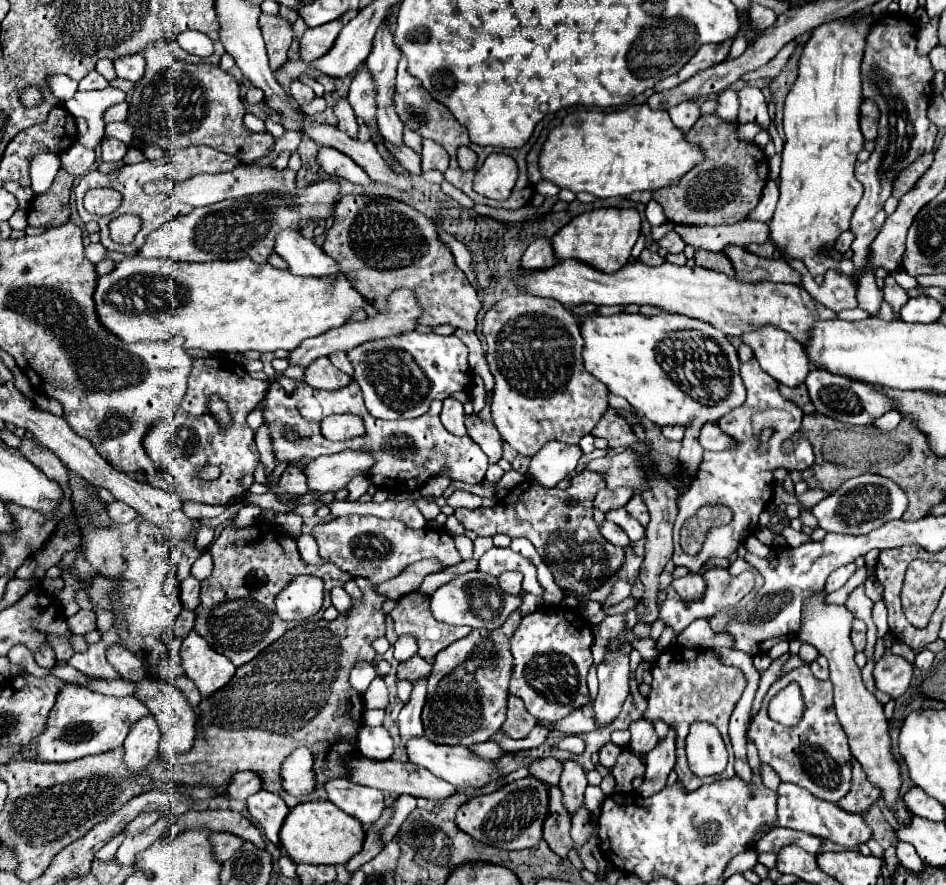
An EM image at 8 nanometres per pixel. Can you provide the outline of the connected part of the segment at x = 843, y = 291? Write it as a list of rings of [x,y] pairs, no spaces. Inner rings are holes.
[[[786,259],[786,261],[790,267],[802,273],[804,289],[808,289],[808,293],[812,293],[812,297],[816,297],[816,301],[820,301],[824,307],[840,312],[858,306],[853,273],[849,276],[840,275],[836,269],[828,269],[828,273],[824,275],[824,283],[818,285],[802,261],[798,259]]]

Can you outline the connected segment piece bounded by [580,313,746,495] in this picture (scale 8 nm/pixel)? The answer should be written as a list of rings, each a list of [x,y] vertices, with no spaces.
[[[592,313],[580,325],[580,333],[584,337],[584,367],[598,381],[602,381],[610,393],[628,399],[628,403],[646,419],[656,425],[686,425],[684,435],[684,451],[680,451],[678,461],[684,461],[684,489],[680,495],[688,491],[692,485],[692,477],[702,461],[704,449],[698,445],[698,431],[704,423],[718,421],[728,411],[744,403],[746,389],[740,377],[740,361],[734,345],[720,333],[716,327],[706,321],[696,321],[684,315],[640,315],[640,313],[618,313],[618,315],[596,315]]]

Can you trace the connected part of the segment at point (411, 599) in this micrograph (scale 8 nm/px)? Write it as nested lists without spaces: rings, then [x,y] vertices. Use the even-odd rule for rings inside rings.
[[[406,593],[400,597],[398,605],[390,611],[396,633],[412,635],[418,641],[420,657],[434,659],[436,653],[452,645],[454,641],[466,637],[470,627],[454,627],[442,621],[436,621],[430,613],[430,599],[420,593]]]

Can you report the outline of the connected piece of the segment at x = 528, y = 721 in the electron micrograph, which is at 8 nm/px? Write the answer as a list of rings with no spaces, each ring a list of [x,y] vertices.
[[[510,695],[510,699],[508,699],[508,719],[502,725],[502,731],[506,731],[512,739],[522,739],[534,727],[536,727],[536,717],[532,717],[526,711],[524,701],[520,701],[520,697],[516,697],[516,695]]]

